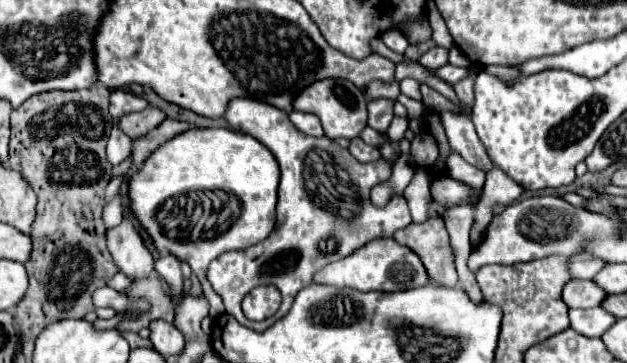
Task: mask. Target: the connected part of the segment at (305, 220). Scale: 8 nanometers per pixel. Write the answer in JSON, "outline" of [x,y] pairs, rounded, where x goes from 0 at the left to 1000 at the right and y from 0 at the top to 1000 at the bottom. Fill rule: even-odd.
{"outline":[[[372,270],[359,309],[359,331],[372,358],[400,369],[416,397],[426,397],[426,408],[439,419],[448,468],[442,617],[435,639],[407,678],[352,700],[330,744],[330,766],[352,815],[359,854],[375,871],[381,893],[419,915],[461,860],[474,804],[496,782],[496,766],[509,738],[557,705],[598,656],[624,656],[633,634],[656,617],[656,595],[643,545],[627,545],[614,573],[598,573],[589,551],[592,512],[624,485],[624,446],[604,441],[601,452],[576,452],[537,391],[518,375],[486,375],[464,342],[458,309],[413,275]],[[525,661],[534,667],[534,683],[515,694],[512,667]],[[416,782],[442,788],[451,826],[439,871],[404,887],[384,871],[384,826],[400,793]]]}

